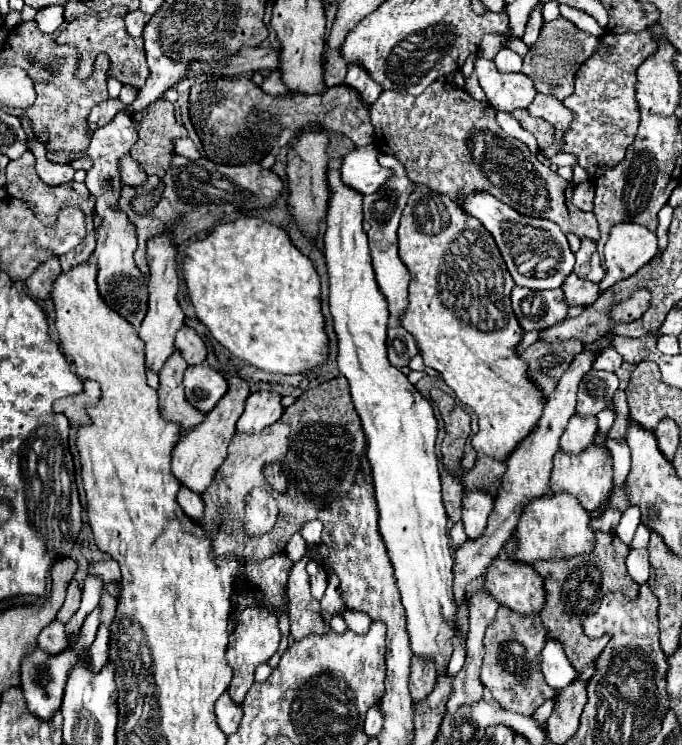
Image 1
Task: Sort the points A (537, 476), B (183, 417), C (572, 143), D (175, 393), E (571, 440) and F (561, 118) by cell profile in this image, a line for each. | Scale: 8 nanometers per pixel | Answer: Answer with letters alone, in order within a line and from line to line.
A
B D
C
E
F

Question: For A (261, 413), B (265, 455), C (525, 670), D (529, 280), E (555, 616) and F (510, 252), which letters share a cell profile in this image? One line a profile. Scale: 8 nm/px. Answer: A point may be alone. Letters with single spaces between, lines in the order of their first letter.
A
B
C
D F
E

